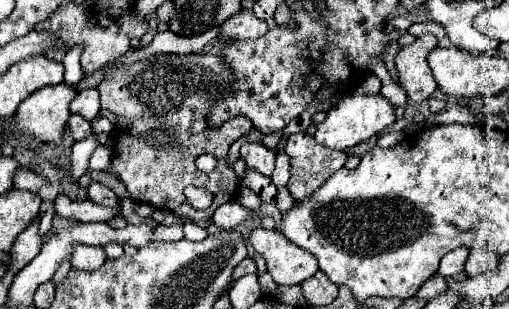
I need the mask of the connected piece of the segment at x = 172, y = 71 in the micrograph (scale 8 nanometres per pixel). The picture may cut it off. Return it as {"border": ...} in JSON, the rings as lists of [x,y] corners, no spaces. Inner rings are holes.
{"border":[[[158,54],[146,60],[118,66],[112,70],[110,80],[102,80],[96,90],[100,92],[100,108],[116,114],[114,154],[108,172],[116,176],[134,202],[150,204],[158,210],[184,214],[192,220],[208,220],[214,210],[238,196],[238,180],[226,164],[228,148],[248,134],[254,126],[248,118],[238,116],[222,124],[218,130],[206,128],[200,136],[190,134],[190,122],[206,116],[210,102],[220,98],[220,92],[232,82],[232,72],[224,66],[222,58],[214,54]],[[200,154],[212,154],[218,164],[212,174],[196,170],[194,162]],[[186,186],[202,186],[214,194],[208,210],[194,210],[184,196]]]}

